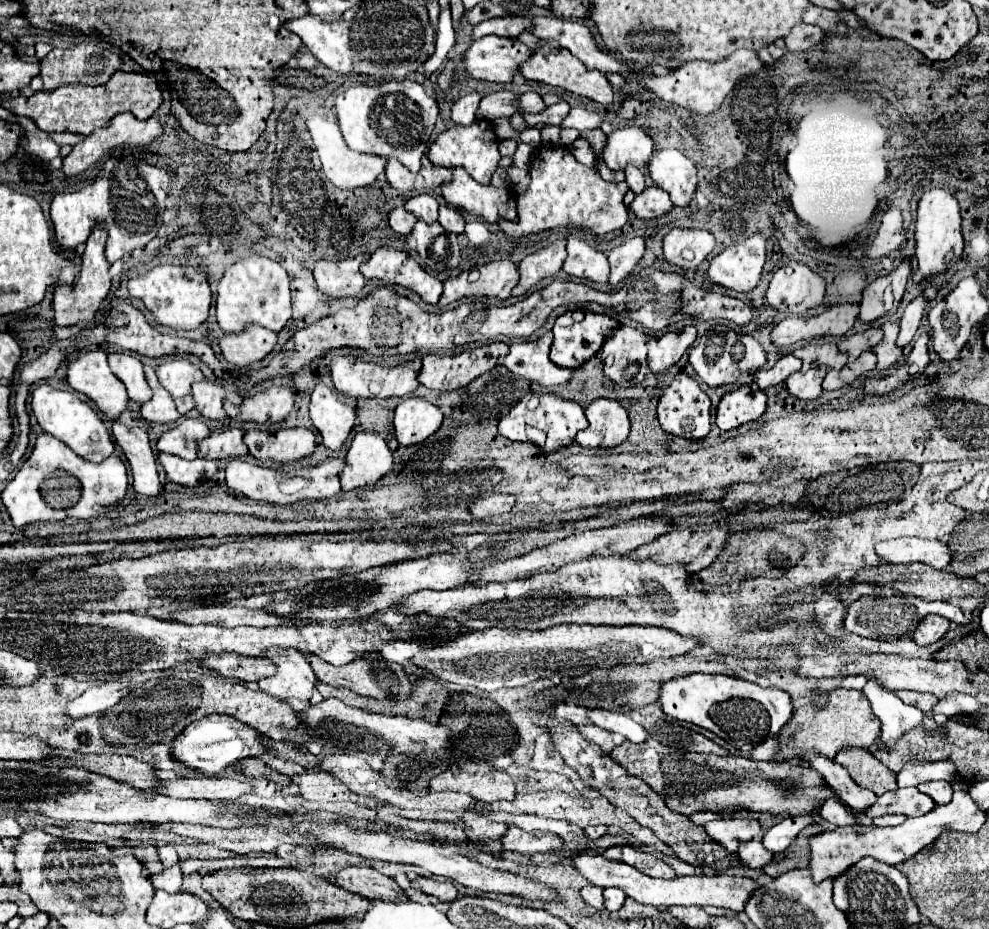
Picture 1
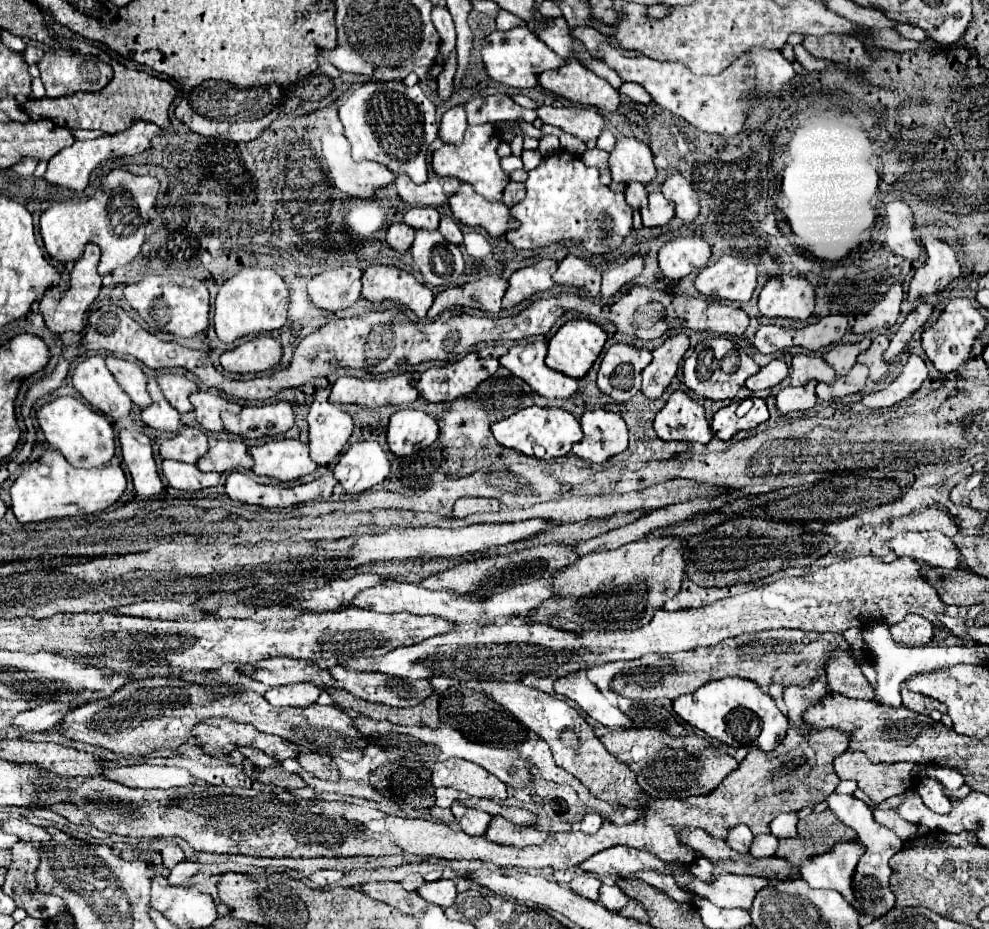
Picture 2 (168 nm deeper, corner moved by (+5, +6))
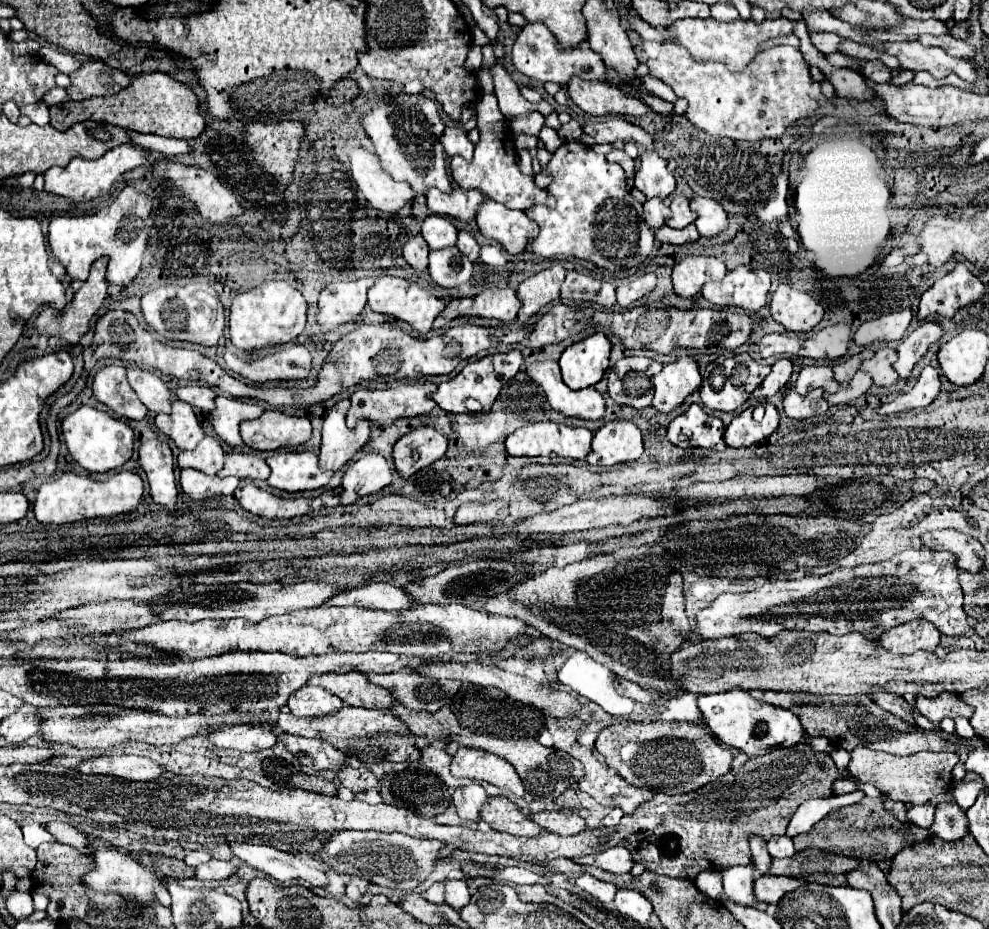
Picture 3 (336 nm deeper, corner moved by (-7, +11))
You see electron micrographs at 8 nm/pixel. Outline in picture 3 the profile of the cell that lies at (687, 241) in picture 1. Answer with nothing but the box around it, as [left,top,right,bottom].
[672,257,726,297]

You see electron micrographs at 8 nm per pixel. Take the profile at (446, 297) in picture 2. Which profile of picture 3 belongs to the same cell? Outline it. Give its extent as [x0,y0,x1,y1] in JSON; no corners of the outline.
[434,287,520,329]

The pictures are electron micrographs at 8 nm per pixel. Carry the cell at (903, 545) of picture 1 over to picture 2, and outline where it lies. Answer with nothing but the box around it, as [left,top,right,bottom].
[886,532,960,570]

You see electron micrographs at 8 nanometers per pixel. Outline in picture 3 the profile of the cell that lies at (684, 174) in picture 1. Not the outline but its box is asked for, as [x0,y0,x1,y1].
[690,197,728,237]

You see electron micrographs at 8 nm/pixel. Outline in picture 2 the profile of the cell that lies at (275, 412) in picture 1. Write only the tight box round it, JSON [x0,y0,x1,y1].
[222,402,294,438]

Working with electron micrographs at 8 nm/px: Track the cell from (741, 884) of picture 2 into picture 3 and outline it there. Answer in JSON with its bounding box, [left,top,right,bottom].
[754,875,806,903]

